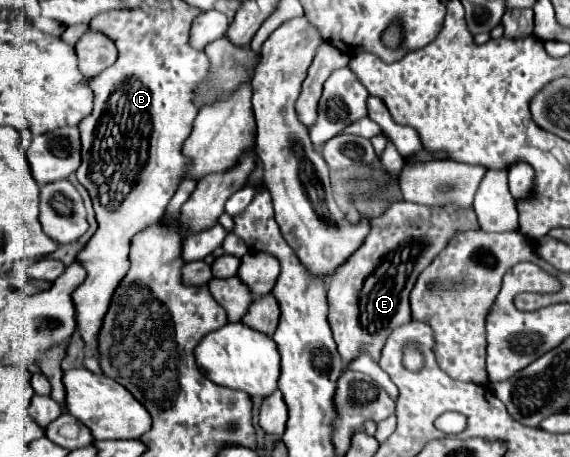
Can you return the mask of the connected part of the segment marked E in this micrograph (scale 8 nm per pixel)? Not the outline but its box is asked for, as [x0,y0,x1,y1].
[328,201,478,365]

